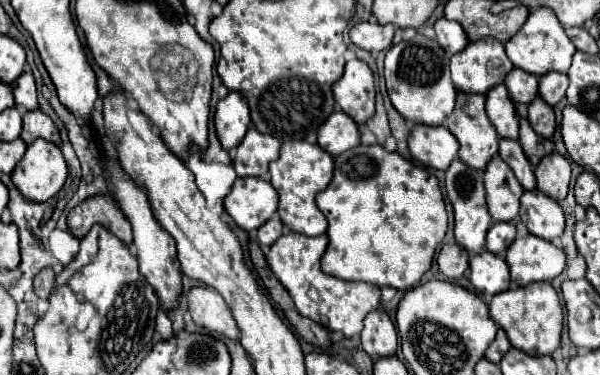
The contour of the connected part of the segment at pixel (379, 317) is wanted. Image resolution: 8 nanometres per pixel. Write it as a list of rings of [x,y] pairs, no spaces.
[[[381,309],[371,311],[363,321],[361,347],[371,359],[391,357],[397,351],[397,331],[389,315]]]

